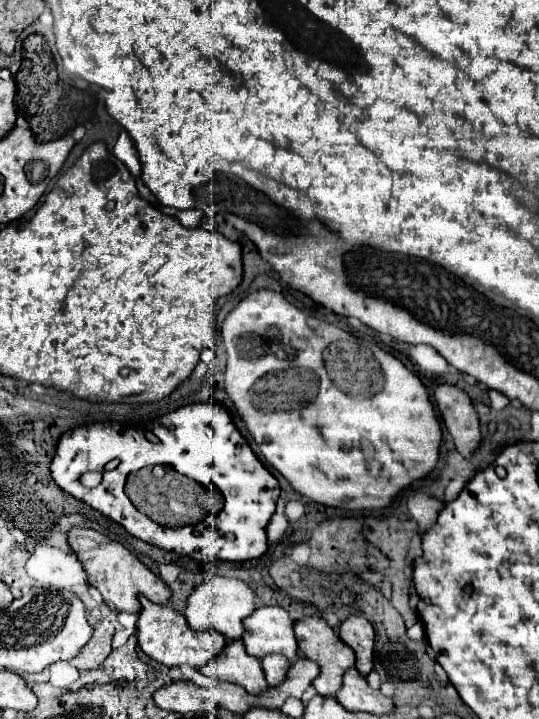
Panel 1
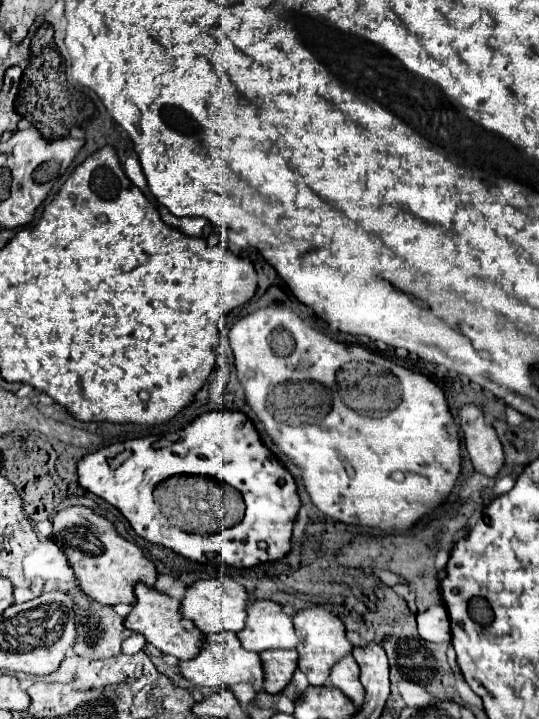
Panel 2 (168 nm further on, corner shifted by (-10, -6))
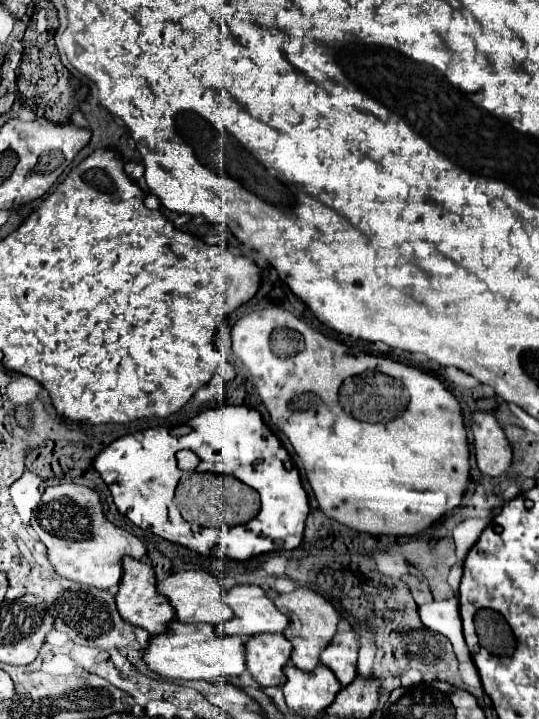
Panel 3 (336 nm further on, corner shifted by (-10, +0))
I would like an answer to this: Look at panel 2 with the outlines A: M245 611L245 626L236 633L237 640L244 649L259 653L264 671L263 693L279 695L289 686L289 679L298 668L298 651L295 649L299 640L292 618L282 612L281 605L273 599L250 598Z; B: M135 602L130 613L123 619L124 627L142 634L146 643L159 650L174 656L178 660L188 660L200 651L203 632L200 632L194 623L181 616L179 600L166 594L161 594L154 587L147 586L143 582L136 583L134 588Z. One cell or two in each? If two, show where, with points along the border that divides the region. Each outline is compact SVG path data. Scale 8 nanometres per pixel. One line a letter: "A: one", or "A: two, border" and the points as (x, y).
A: two, border (294, 649), (272, 648), (258, 652)
B: one

